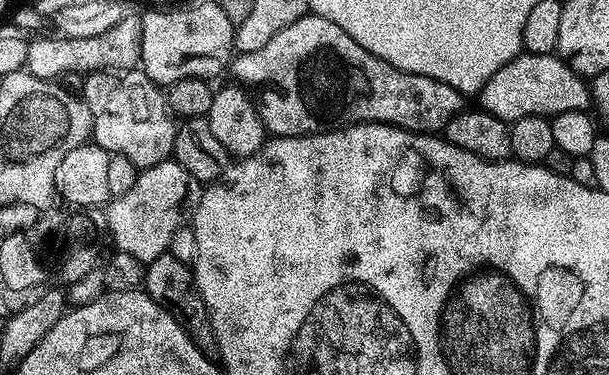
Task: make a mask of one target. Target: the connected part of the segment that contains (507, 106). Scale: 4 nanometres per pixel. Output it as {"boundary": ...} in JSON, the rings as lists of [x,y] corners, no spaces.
{"boundary":[[[557,54],[518,55],[483,85],[481,99],[481,110],[491,111],[496,118],[509,124],[515,123],[520,117],[553,117],[569,111],[589,112],[592,107],[589,82],[577,75]]]}

